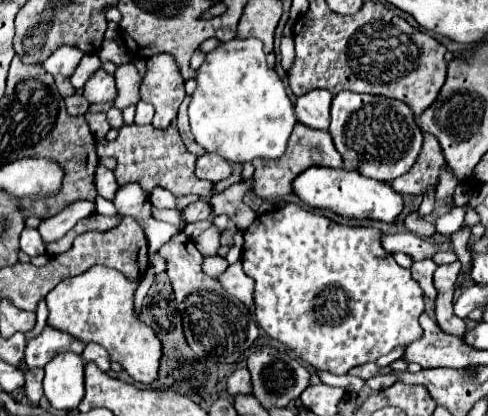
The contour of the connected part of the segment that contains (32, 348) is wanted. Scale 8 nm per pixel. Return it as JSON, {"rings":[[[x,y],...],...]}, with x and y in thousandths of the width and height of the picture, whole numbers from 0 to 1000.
{"rings":[[[90,788],[86,803],[78,803],[74,813],[66,813],[53,827],[53,875],[57,885],[86,885],[94,880],[115,851],[127,846],[152,846],[152,851],[168,851],[172,841],[172,822],[148,813],[135,798],[123,793],[107,793],[107,788]]]}

